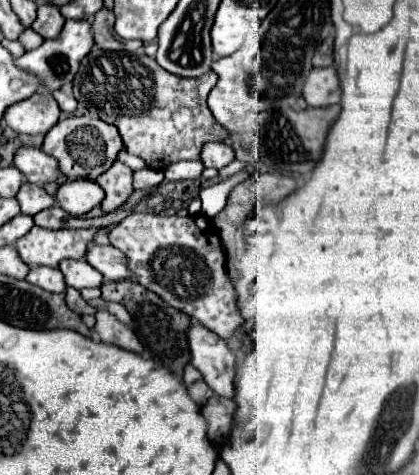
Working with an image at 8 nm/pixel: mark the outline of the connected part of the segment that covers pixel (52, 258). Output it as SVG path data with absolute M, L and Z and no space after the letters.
M34 226L26 236L16 242L16 250L28 266L52 266L66 258L82 260L88 244L94 240L98 228L84 230L46 230Z

